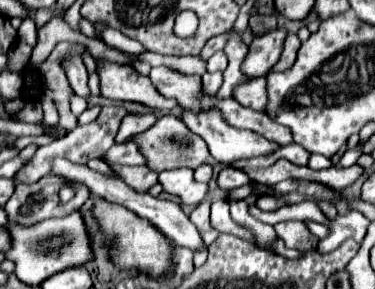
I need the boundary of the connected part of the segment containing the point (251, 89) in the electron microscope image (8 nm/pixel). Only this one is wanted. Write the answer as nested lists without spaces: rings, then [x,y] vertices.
[[[258,77],[248,83],[242,83],[232,93],[232,99],[236,99],[244,107],[262,111],[266,105],[266,77]]]

